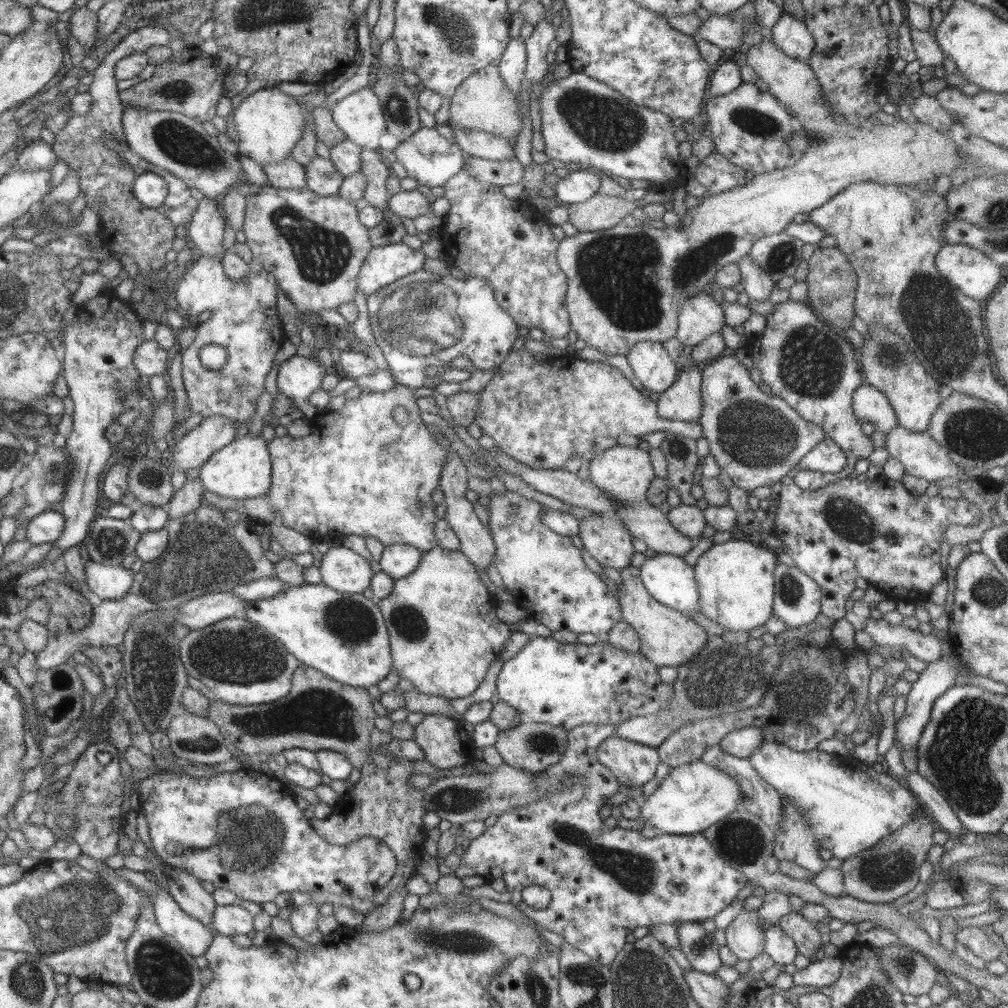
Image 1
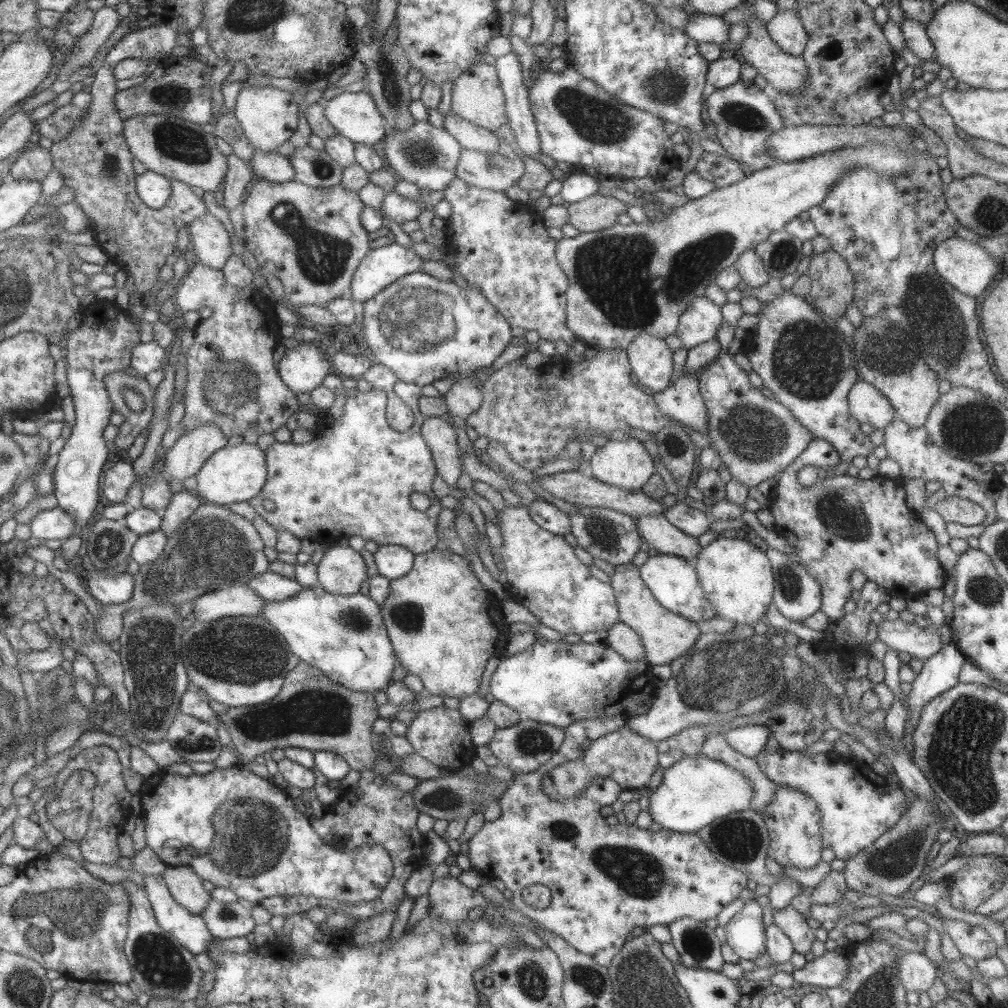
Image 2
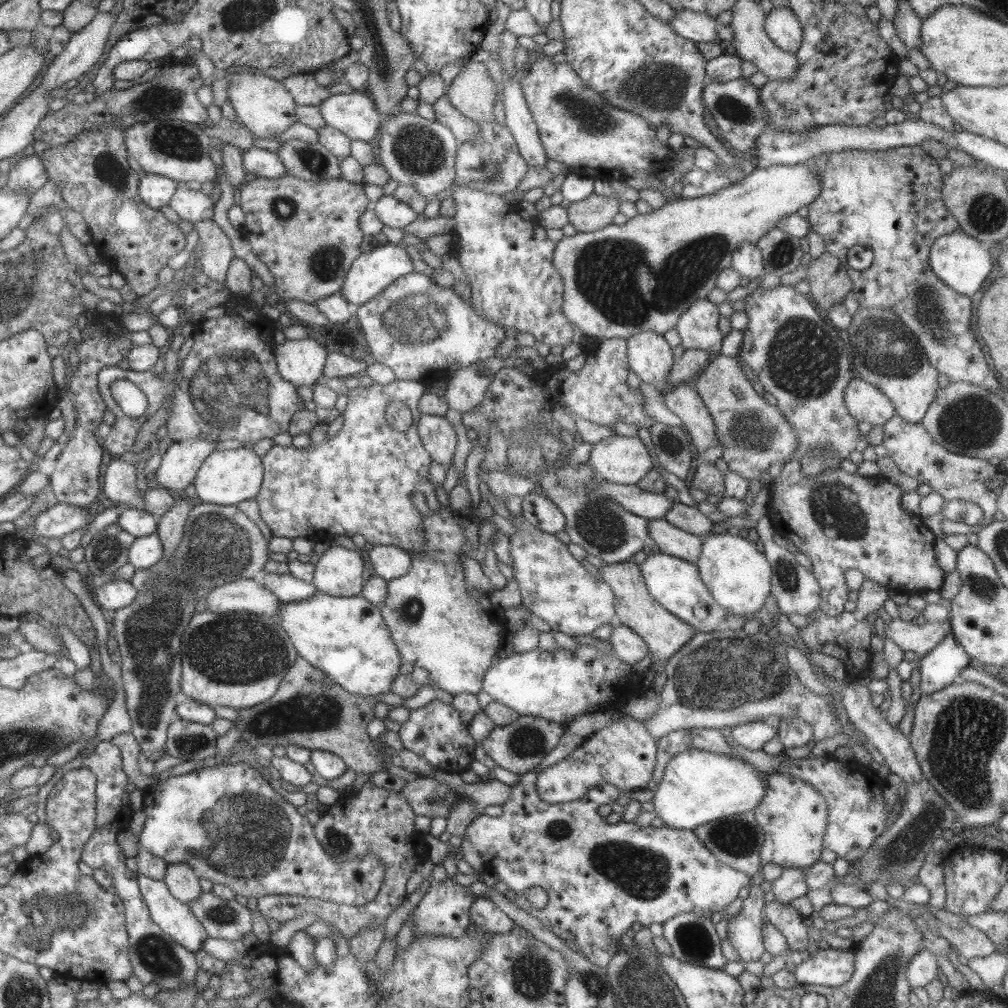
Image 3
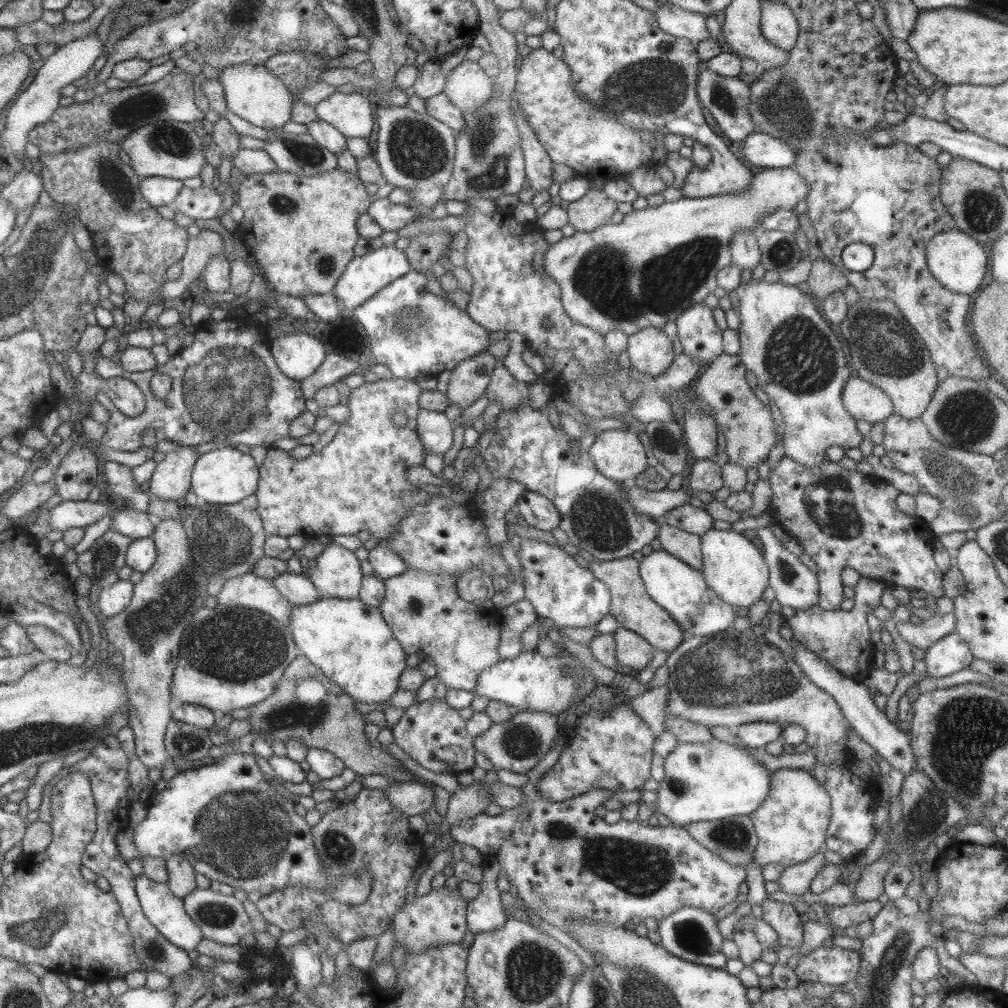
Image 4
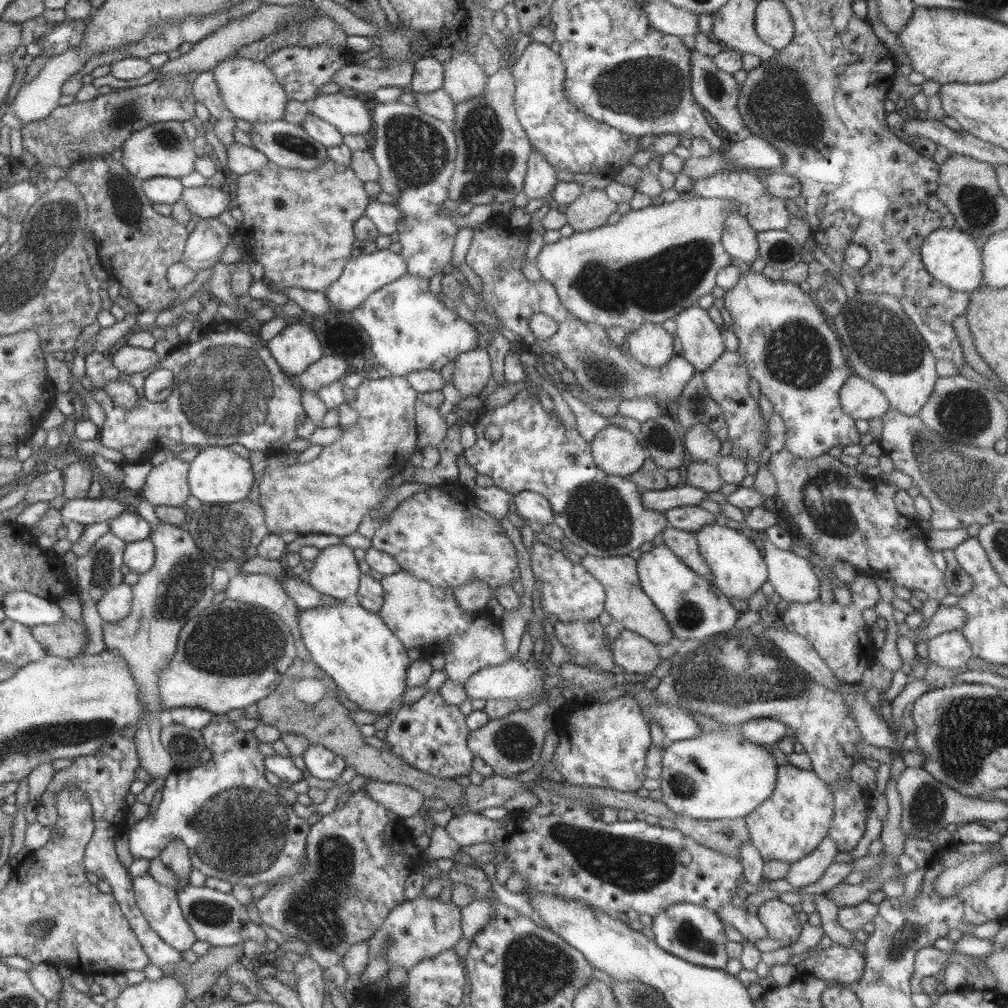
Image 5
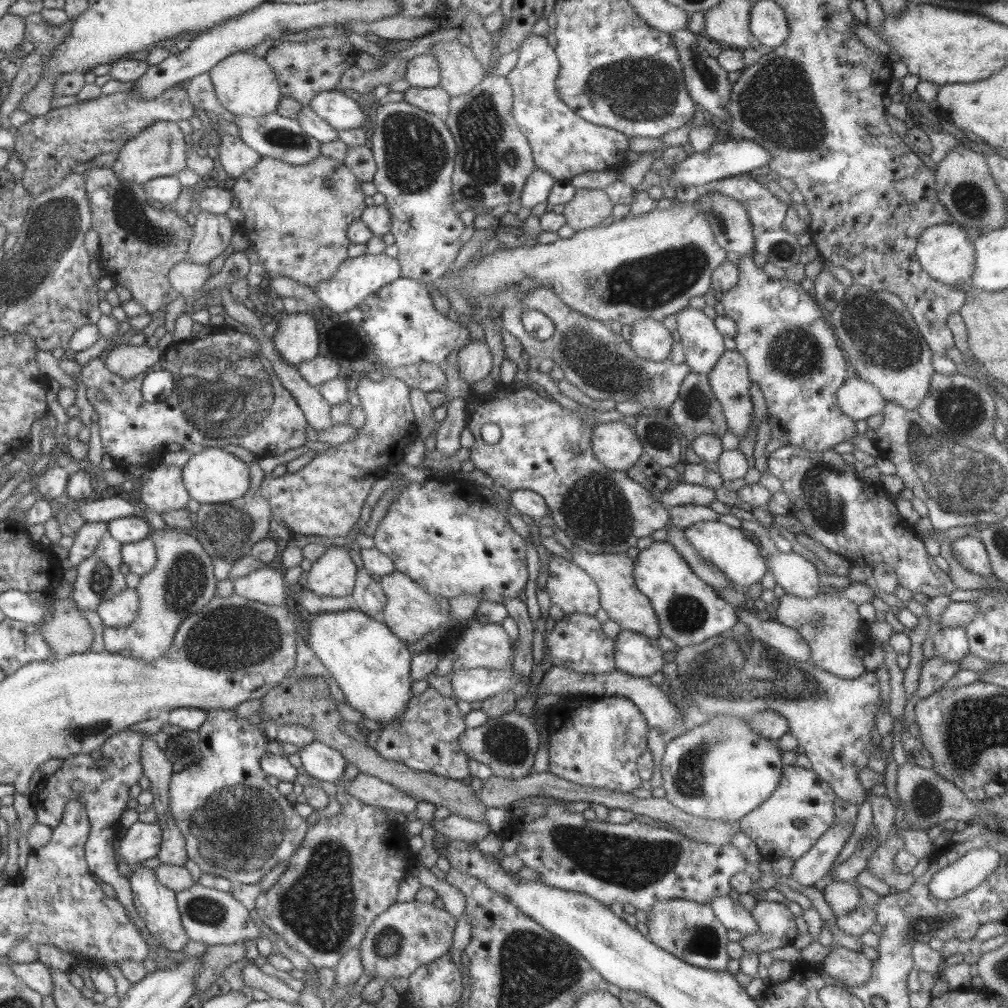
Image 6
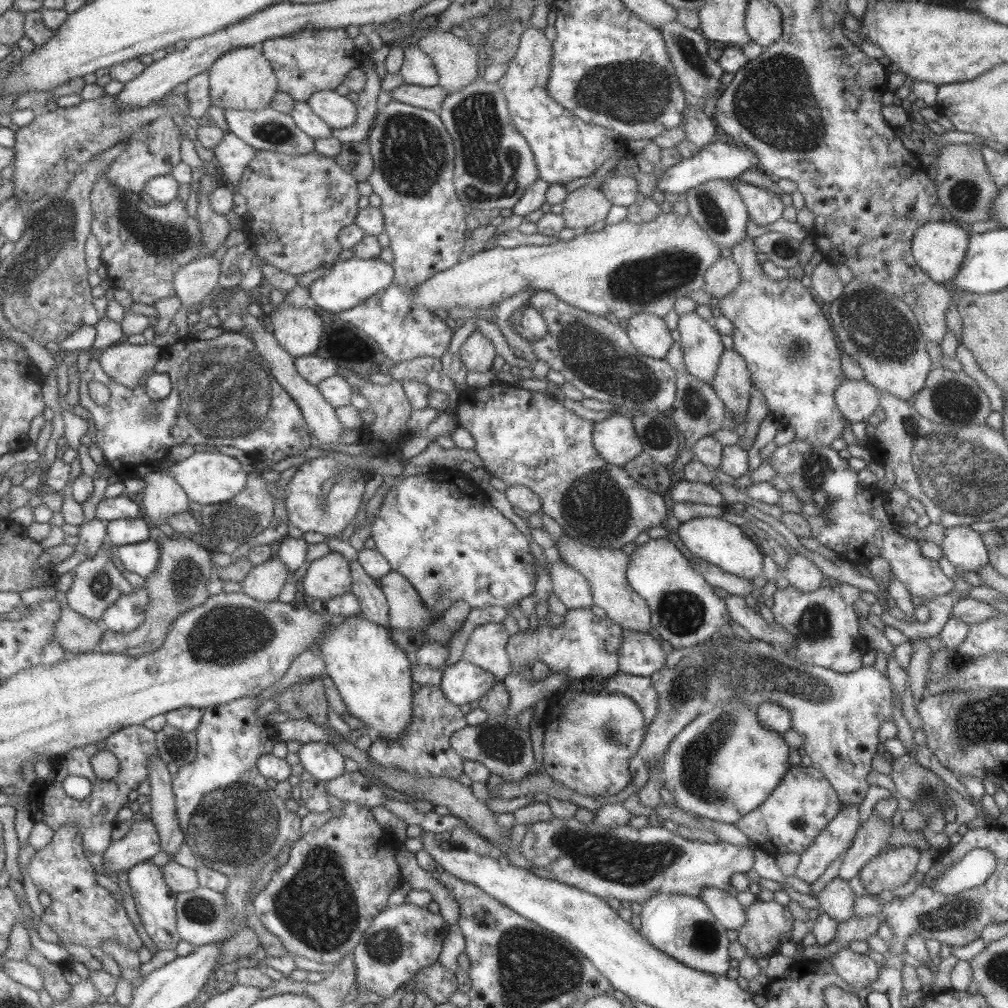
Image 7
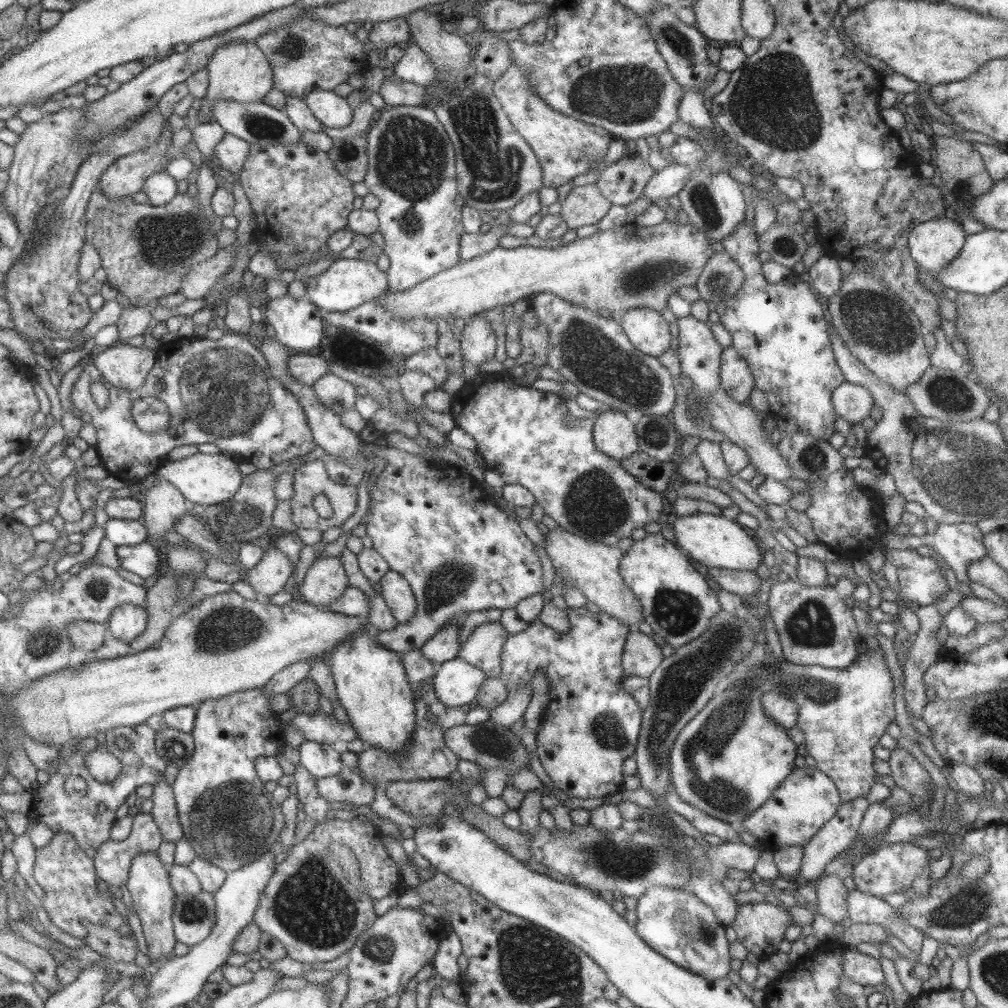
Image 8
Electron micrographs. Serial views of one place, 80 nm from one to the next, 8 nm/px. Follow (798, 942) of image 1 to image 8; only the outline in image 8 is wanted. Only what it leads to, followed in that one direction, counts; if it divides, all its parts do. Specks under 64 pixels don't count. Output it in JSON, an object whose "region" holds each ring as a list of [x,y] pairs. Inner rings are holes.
{"region":[[[763,901],[739,905],[735,922],[730,926],[735,931],[736,940],[747,952],[767,960],[778,952],[777,946],[784,939],[785,928],[791,924],[793,920],[783,906]]]}

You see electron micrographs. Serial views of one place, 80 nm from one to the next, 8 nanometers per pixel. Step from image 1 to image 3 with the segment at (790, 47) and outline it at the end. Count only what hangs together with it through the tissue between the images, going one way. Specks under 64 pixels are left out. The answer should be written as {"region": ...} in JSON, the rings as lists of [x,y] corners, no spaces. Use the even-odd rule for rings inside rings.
{"region":[[[773,7],[764,20],[764,31],[781,50],[794,53],[802,39],[802,28],[788,7]]]}

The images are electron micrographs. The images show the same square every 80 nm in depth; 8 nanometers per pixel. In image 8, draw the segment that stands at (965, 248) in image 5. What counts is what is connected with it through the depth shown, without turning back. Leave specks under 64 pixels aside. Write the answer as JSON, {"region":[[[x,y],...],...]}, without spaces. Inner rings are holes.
{"region":[[[951,214],[938,219],[920,222],[908,234],[907,244],[910,257],[934,278],[938,270],[946,267],[948,262],[957,256],[959,249],[965,242],[965,237],[963,225],[959,224],[958,220]]]}

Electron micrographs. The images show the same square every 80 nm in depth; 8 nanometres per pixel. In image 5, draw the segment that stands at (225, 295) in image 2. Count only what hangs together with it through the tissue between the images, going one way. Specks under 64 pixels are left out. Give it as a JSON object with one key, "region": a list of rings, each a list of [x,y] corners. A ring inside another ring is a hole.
{"region":[[[214,321],[209,324],[208,327],[204,327],[200,334],[199,339],[196,342],[178,342],[174,347],[170,349],[167,356],[165,358],[161,358],[158,360],[157,364],[155,364],[155,368],[165,368],[172,373],[173,376],[173,388],[171,392],[168,394],[168,397],[161,402],[149,402],[146,398],[143,398],[143,383],[145,380],[145,374],[131,374],[130,376],[124,373],[119,373],[116,371],[115,367],[113,367],[113,363],[107,360],[105,354],[103,353],[89,353],[85,357],[85,370],[84,376],[85,379],[89,380],[91,383],[92,389],[90,390],[91,398],[95,400],[103,409],[103,414],[105,414],[105,421],[101,424],[101,428],[98,434],[99,442],[101,445],[105,446],[105,448],[111,448],[111,450],[117,450],[117,452],[121,452],[125,457],[125,460],[128,462],[132,462],[132,460],[138,460],[138,462],[147,461],[149,458],[149,454],[156,450],[156,447],[159,447],[157,441],[159,437],[165,437],[167,439],[173,440],[175,443],[179,445],[185,446],[199,446],[201,448],[207,446],[223,446],[229,447],[231,444],[236,443],[244,446],[248,451],[255,452],[255,450],[261,450],[266,456],[274,455],[277,452],[282,452],[285,444],[297,439],[297,426],[301,425],[305,420],[306,414],[303,410],[303,407],[300,403],[300,390],[298,386],[296,386],[297,381],[295,379],[287,379],[287,376],[282,372],[280,367],[277,365],[277,362],[273,360],[270,356],[269,350],[267,349],[266,343],[263,342],[257,335],[257,330],[255,329],[252,334],[244,334],[243,332],[237,330],[237,323],[235,321],[224,321],[215,323]],[[110,380],[122,380],[123,382],[127,382],[130,384],[136,392],[137,395],[137,404],[132,406],[129,409],[124,409],[123,407],[117,406],[111,400],[111,397],[105,392],[104,384],[107,384]]]}

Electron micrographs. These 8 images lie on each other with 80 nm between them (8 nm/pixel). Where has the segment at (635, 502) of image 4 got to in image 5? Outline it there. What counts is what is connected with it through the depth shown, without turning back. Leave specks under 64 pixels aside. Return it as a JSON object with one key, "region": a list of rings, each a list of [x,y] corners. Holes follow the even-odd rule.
{"region":[[[691,485],[668,487],[662,491],[640,491],[643,506],[665,512],[680,506],[697,506],[707,496],[707,491]]]}

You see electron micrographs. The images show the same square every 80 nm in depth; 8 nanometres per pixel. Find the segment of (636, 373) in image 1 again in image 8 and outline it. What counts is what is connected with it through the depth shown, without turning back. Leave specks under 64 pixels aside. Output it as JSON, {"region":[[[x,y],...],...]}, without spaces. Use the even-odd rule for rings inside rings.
{"region":[[[647,308],[627,310],[620,326],[628,342],[642,354],[658,358],[670,348],[669,326],[660,312]]]}

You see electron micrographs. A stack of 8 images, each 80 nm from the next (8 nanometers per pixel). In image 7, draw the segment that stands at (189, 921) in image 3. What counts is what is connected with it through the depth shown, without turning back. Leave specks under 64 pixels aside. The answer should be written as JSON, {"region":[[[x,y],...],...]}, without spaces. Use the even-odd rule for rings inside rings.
{"region":[[[142,860],[136,862],[127,873],[130,894],[133,897],[137,915],[139,915],[145,932],[152,940],[157,951],[173,949],[177,942],[180,941],[175,921],[176,893],[173,893],[164,883],[161,867],[148,860]]]}

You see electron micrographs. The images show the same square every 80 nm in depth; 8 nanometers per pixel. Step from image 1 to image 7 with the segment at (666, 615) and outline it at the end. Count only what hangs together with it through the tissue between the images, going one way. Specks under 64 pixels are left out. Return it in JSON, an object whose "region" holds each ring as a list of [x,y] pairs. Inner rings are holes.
{"region":[[[565,534],[556,540],[554,546],[558,560],[575,569],[588,582],[595,606],[602,608],[606,616],[621,628],[647,633],[651,627],[648,606],[625,579],[629,555],[621,549],[595,548]]]}

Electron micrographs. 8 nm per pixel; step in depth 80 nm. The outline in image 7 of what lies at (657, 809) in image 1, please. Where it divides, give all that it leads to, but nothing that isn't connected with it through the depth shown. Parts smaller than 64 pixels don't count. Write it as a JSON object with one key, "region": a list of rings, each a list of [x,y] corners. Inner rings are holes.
{"region":[[[727,699],[715,705],[706,705],[687,723],[668,744],[662,758],[663,786],[669,790],[673,805],[692,816],[726,824],[737,823],[739,818],[758,808],[779,785],[789,769],[789,747],[782,735],[763,726],[757,718],[756,707]]]}

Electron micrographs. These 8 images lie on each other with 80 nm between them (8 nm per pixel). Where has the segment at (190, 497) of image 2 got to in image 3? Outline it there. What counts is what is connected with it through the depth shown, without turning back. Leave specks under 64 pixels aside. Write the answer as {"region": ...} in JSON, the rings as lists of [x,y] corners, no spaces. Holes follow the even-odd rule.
{"region":[[[179,494],[176,498],[174,505],[157,518],[155,533],[162,548],[162,558],[168,558],[180,544],[185,519],[196,502],[183,494]]]}

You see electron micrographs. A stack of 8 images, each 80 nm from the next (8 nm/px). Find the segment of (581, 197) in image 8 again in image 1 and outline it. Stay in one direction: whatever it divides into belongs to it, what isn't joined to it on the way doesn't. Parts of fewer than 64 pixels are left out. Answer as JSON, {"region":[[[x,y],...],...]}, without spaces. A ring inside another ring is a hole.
{"region":[[[597,192],[585,202],[569,204],[568,221],[578,232],[605,230],[615,226],[624,216],[637,208],[634,199],[624,199]]]}

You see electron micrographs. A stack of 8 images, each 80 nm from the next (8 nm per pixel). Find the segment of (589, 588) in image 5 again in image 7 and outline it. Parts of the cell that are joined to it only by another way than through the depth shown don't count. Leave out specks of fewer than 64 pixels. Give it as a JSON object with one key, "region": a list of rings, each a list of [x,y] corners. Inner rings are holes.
{"region":[[[562,560],[551,563],[549,579],[552,584],[552,594],[561,600],[568,611],[590,609],[594,605],[588,582]]]}

